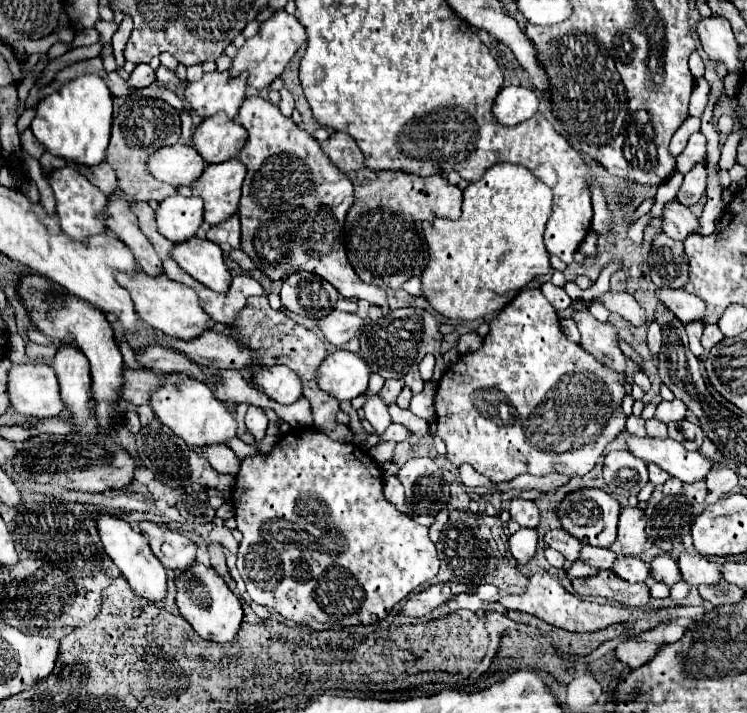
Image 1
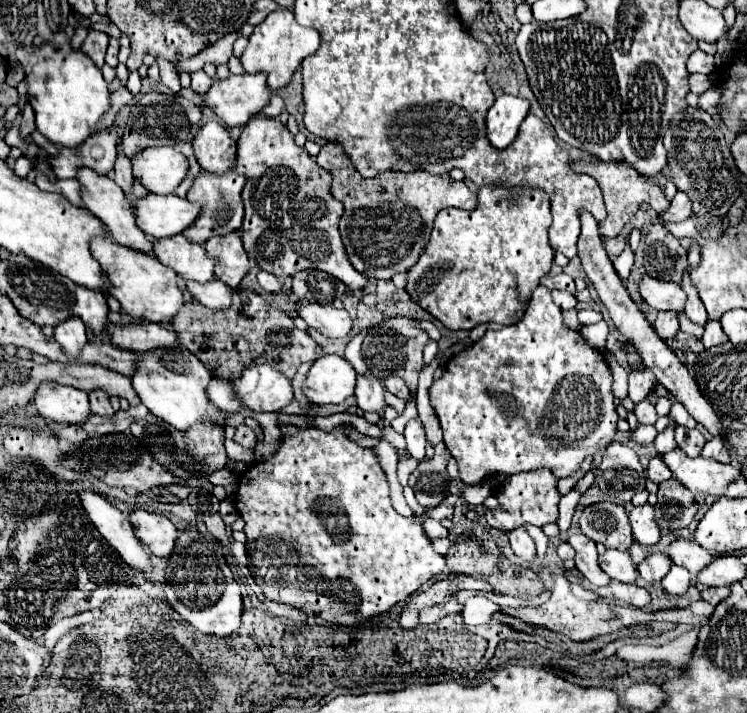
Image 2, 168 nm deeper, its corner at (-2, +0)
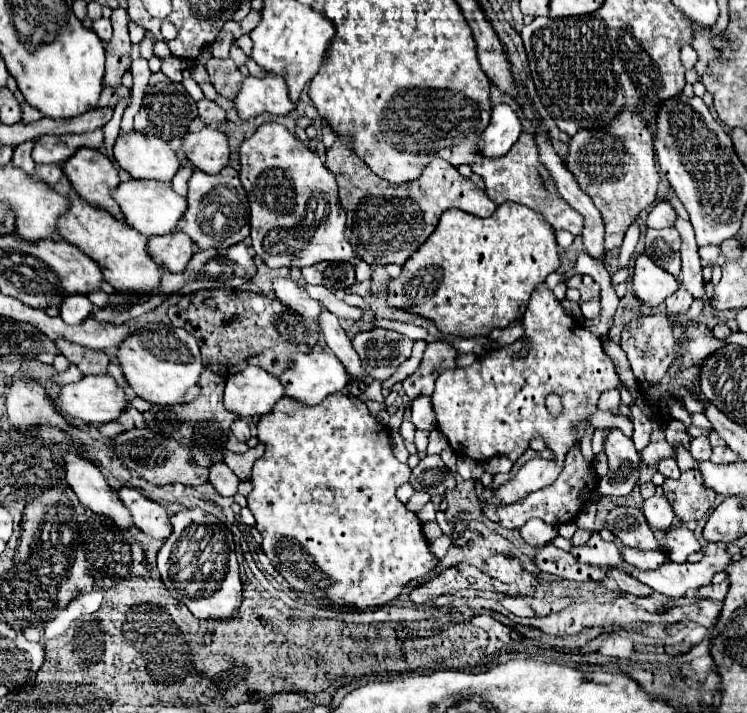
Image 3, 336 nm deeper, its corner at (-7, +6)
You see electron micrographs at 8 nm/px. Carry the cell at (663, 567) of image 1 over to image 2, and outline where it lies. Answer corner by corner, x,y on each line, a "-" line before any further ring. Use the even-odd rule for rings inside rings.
651,554
637,566
637,570
645,582
659,582
667,576
671,564
667,554

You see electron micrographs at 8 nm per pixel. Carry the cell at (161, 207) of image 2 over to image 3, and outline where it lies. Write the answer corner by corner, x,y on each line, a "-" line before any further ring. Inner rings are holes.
130,178
128,182
120,182
112,190
112,198
118,202
126,224
136,228
140,234
152,238
152,236
164,236
170,234
176,228
176,222
182,218
186,210
186,200
178,196
170,184
158,182
158,180
134,180

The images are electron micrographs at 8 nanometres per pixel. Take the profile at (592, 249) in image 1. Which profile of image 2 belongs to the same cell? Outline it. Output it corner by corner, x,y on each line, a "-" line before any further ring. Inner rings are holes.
581,212
581,236
579,236
579,244
577,244
577,250
579,250
579,258
583,262
583,270
587,274
587,278
593,282
597,294
599,294
599,300
603,302
603,306
607,308
611,320
615,322
617,330
629,340
629,344
637,350
637,354
641,356
643,364
655,374
657,382
663,384
689,412
691,416
703,424
711,434
715,436
723,436
725,434
725,426
721,424
721,420
717,418
717,414
713,412
711,404
701,396
695,380
689,376
687,368
679,362
677,354
673,350
669,350
669,346
653,332
653,326
645,320
643,312
637,308
637,304
631,300
627,288
623,286
621,278
617,276
611,260
607,258
607,252
605,252
605,246
603,246
603,240
601,240
601,234
597,230
597,220
589,214
589,212

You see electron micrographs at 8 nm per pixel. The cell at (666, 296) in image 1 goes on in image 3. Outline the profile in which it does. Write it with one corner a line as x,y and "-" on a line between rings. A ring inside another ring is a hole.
640,254
634,264
634,276
632,276
632,290
638,300
642,300
646,306
658,306
662,304
674,290
678,290
678,280
656,266
646,254

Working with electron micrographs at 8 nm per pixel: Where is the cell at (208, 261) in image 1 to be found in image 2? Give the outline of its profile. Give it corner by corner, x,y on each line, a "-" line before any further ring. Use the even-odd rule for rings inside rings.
183,234
169,240
153,242
155,256
169,268
173,268
181,278
195,282
209,282
215,278
217,260
207,254
201,244
187,240

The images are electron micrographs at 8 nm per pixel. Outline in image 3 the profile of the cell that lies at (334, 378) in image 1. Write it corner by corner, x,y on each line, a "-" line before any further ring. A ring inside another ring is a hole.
308,352
308,354
294,354
292,356
292,366
288,370
284,370
278,380
282,382
284,390
286,390
286,398
294,398
296,402
304,404
304,406
314,406
320,404
328,394
344,390
348,384
348,374
342,366
342,362
330,354
330,352

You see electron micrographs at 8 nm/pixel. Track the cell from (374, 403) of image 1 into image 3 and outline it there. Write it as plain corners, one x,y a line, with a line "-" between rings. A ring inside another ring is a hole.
324,308
320,312
320,316
318,316
318,322
322,326
322,334
324,334
324,340
326,340
328,348
344,362
344,366
348,368
348,372
354,378
366,376
366,370
362,368
362,362
360,362
358,354
354,354
354,348
352,348
350,340
346,338
346,332
342,330
342,326
338,322
338,316
334,316
332,312
328,312

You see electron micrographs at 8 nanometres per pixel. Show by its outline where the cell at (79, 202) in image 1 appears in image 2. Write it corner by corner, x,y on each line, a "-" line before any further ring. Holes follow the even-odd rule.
67,178
67,180
57,180
57,192
69,200
69,204
83,208
81,200
81,184
77,178

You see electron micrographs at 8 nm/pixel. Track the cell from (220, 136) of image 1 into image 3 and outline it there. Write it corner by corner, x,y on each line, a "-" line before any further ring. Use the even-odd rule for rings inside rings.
204,126
200,132
188,132
182,148
188,162
206,174
216,174
228,164
228,138
212,126

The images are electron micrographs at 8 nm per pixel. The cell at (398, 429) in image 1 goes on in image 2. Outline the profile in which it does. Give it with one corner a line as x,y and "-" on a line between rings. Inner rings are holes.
409,420
405,424
405,440
407,440
407,450
413,458
421,460
425,456
425,432
423,424
419,420

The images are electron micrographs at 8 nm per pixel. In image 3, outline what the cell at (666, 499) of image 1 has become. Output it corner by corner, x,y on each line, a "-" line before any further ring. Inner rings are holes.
698,470
682,472
678,480
666,480
662,490
670,500
676,516
684,522
700,520
712,508
716,498
716,492
704,486

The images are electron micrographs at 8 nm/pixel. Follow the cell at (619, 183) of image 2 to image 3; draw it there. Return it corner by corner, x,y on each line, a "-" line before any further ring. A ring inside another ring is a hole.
624,106
622,112
604,128
578,130
568,142
566,166
580,188
592,198
606,226
604,252
620,248
634,218
656,200
660,174
654,162
652,132
636,108

